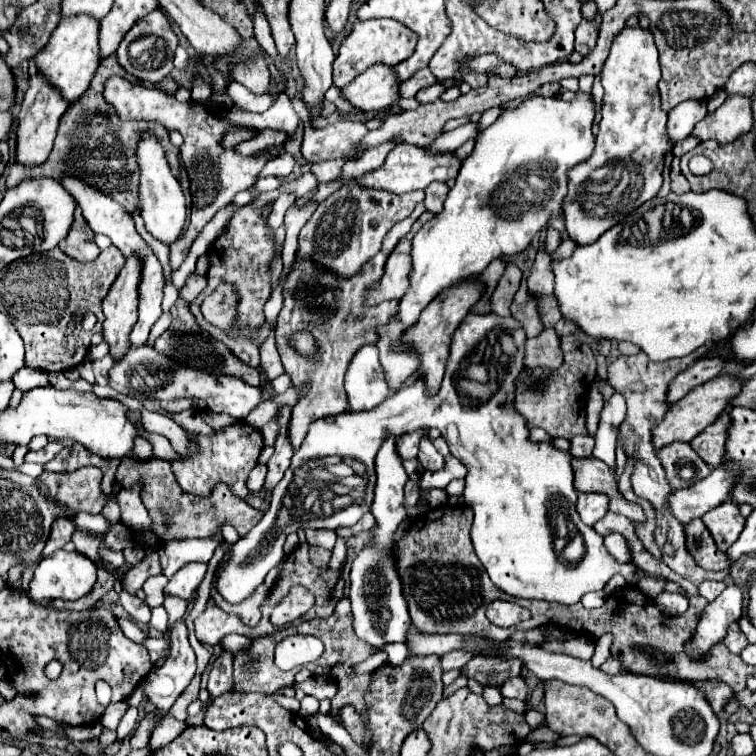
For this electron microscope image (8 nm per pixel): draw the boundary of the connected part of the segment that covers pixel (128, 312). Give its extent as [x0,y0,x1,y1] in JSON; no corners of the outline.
[101,257,141,361]

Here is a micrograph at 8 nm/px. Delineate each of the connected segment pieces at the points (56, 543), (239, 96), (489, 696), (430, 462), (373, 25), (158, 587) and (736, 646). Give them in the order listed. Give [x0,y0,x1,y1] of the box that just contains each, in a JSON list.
[[42,519,75,556],[227,82,279,113],[481,685,503,707],[419,435,445,471],[333,19,417,87],[143,575,169,609],[723,623,749,653]]

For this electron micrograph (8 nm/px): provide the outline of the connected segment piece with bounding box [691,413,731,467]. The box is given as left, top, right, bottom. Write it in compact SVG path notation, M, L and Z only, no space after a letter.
M721 413L721 417L709 425L709 429L705 429L703 433L699 433L691 445L693 449L697 449L697 453L701 453L701 457L711 465L711 467L719 467L725 463L727 459L727 431L731 427L731 417L729 413Z

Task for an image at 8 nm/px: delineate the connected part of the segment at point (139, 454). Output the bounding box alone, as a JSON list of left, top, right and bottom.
[129,437,153,459]

